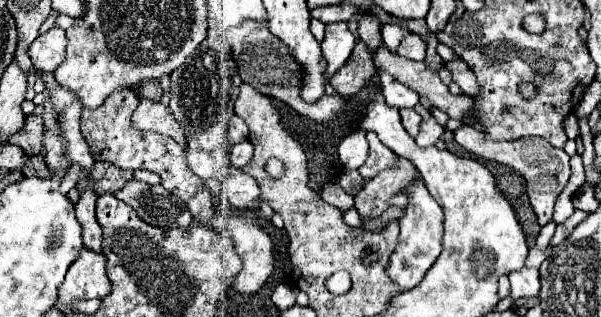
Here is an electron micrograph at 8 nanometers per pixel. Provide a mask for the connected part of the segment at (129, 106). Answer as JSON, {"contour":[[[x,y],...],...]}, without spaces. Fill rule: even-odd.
{"contour":[[[126,88],[114,92],[100,108],[82,110],[82,134],[90,146],[90,152],[94,160],[106,160],[124,170],[146,168],[158,172],[162,178],[162,186],[168,192],[180,196],[184,202],[188,202],[198,190],[206,186],[206,182],[188,168],[186,150],[180,144],[176,144],[176,140],[156,132],[142,132],[132,126],[130,116],[136,110],[138,100],[140,100],[138,94],[132,88]]]}

